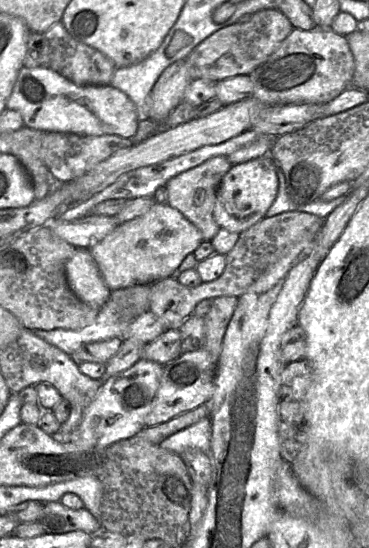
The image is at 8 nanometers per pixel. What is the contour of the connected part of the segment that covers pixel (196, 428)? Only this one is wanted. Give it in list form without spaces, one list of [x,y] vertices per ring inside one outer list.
[[[205,417],[164,439],[159,446],[181,455],[185,450],[194,448],[210,452],[211,420]]]

